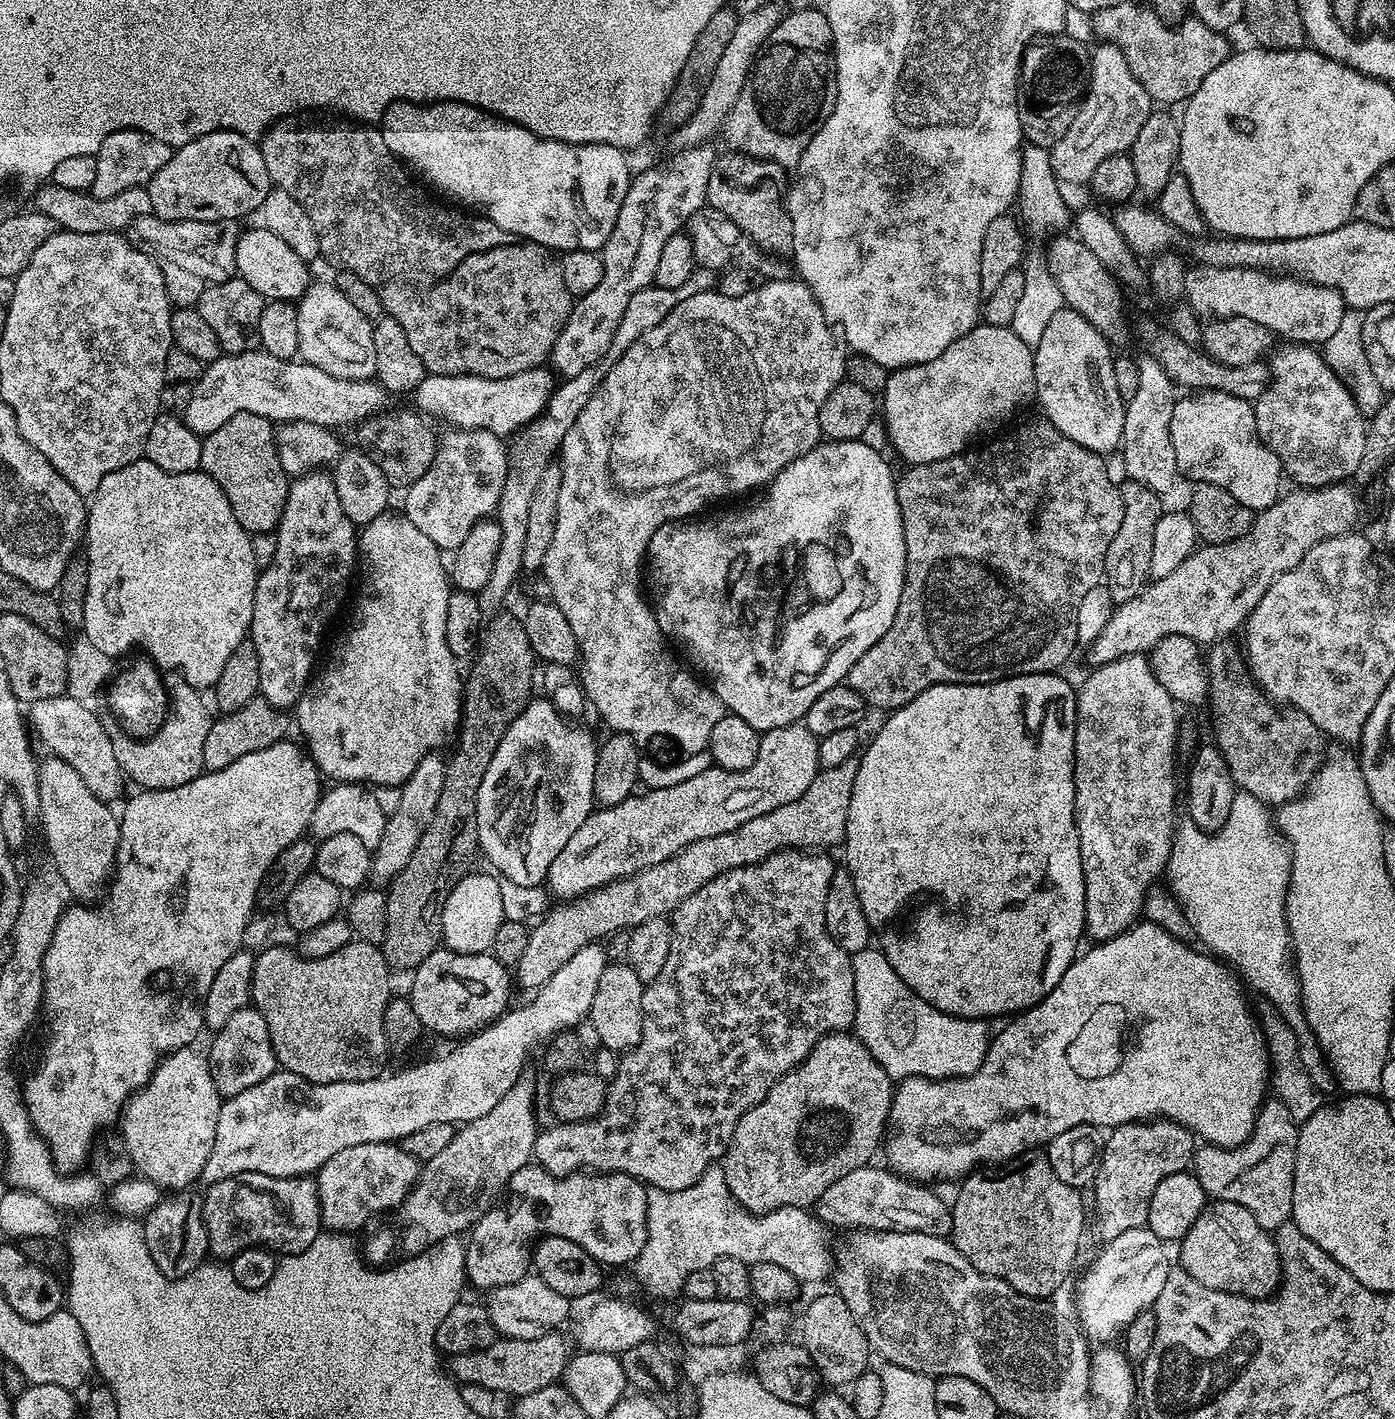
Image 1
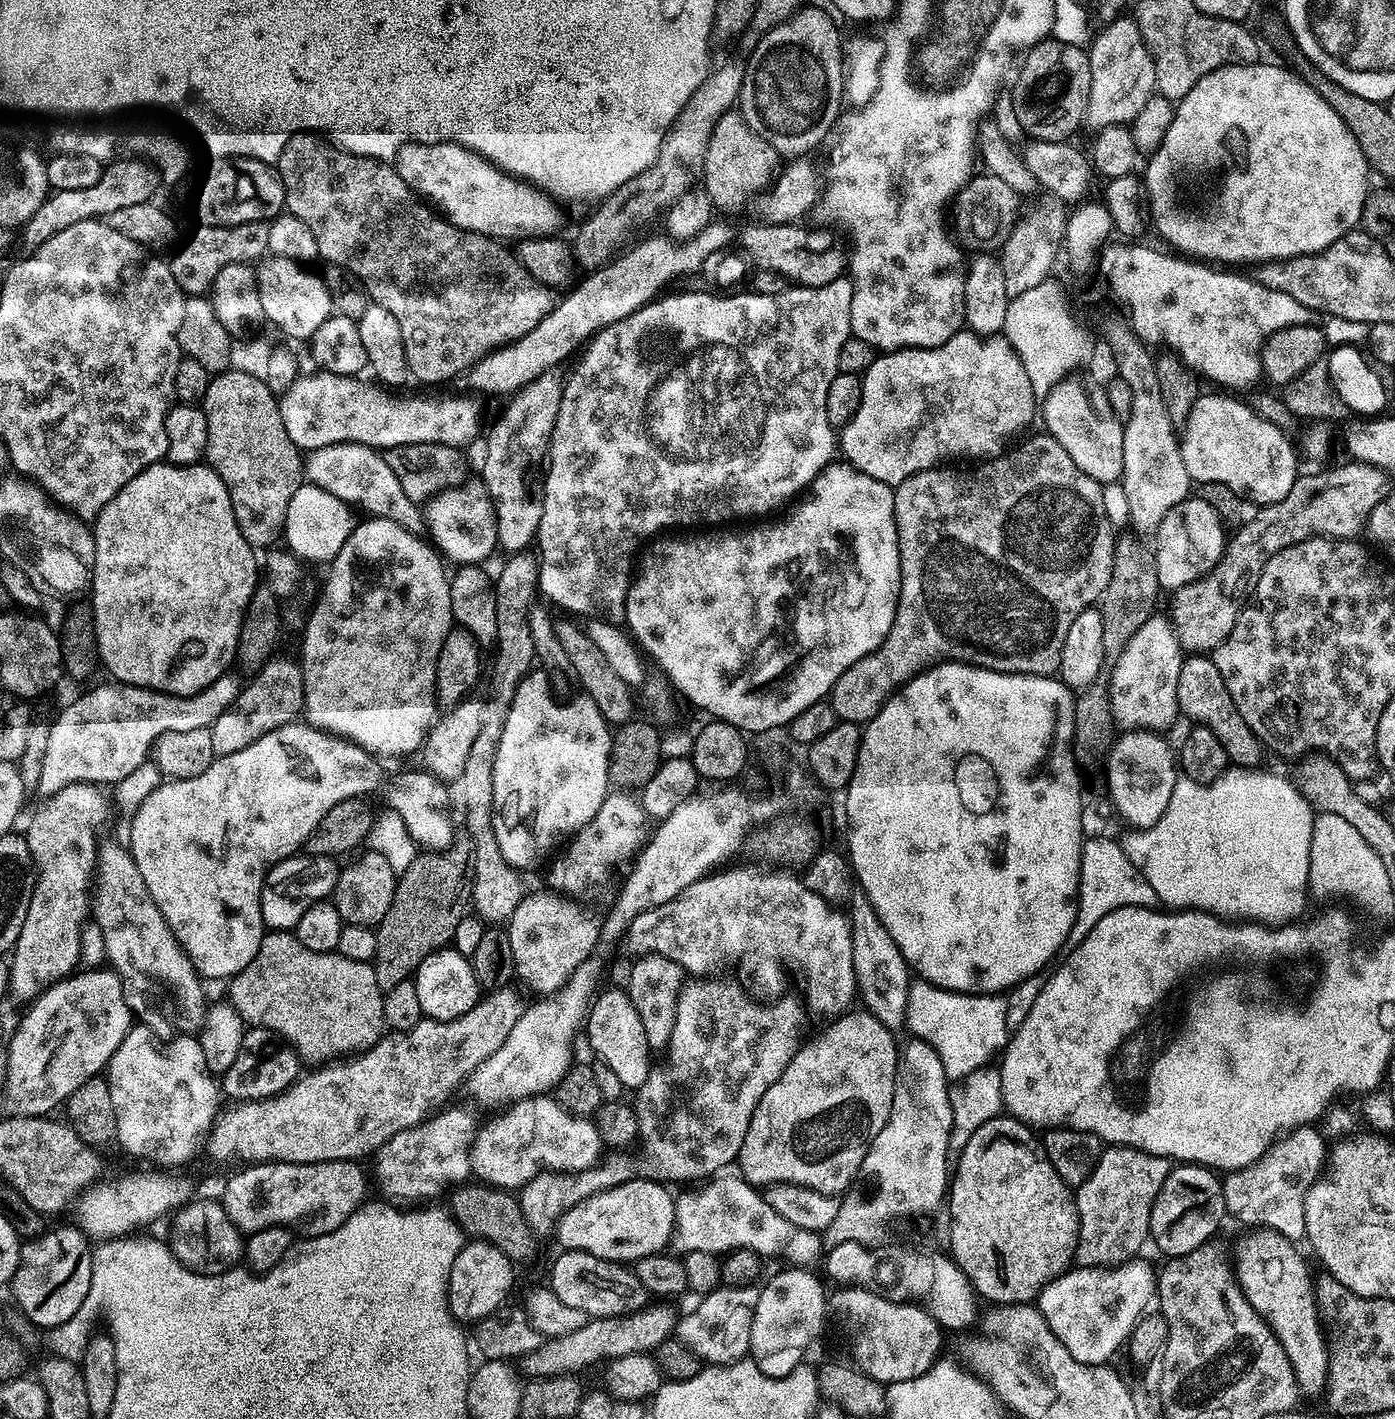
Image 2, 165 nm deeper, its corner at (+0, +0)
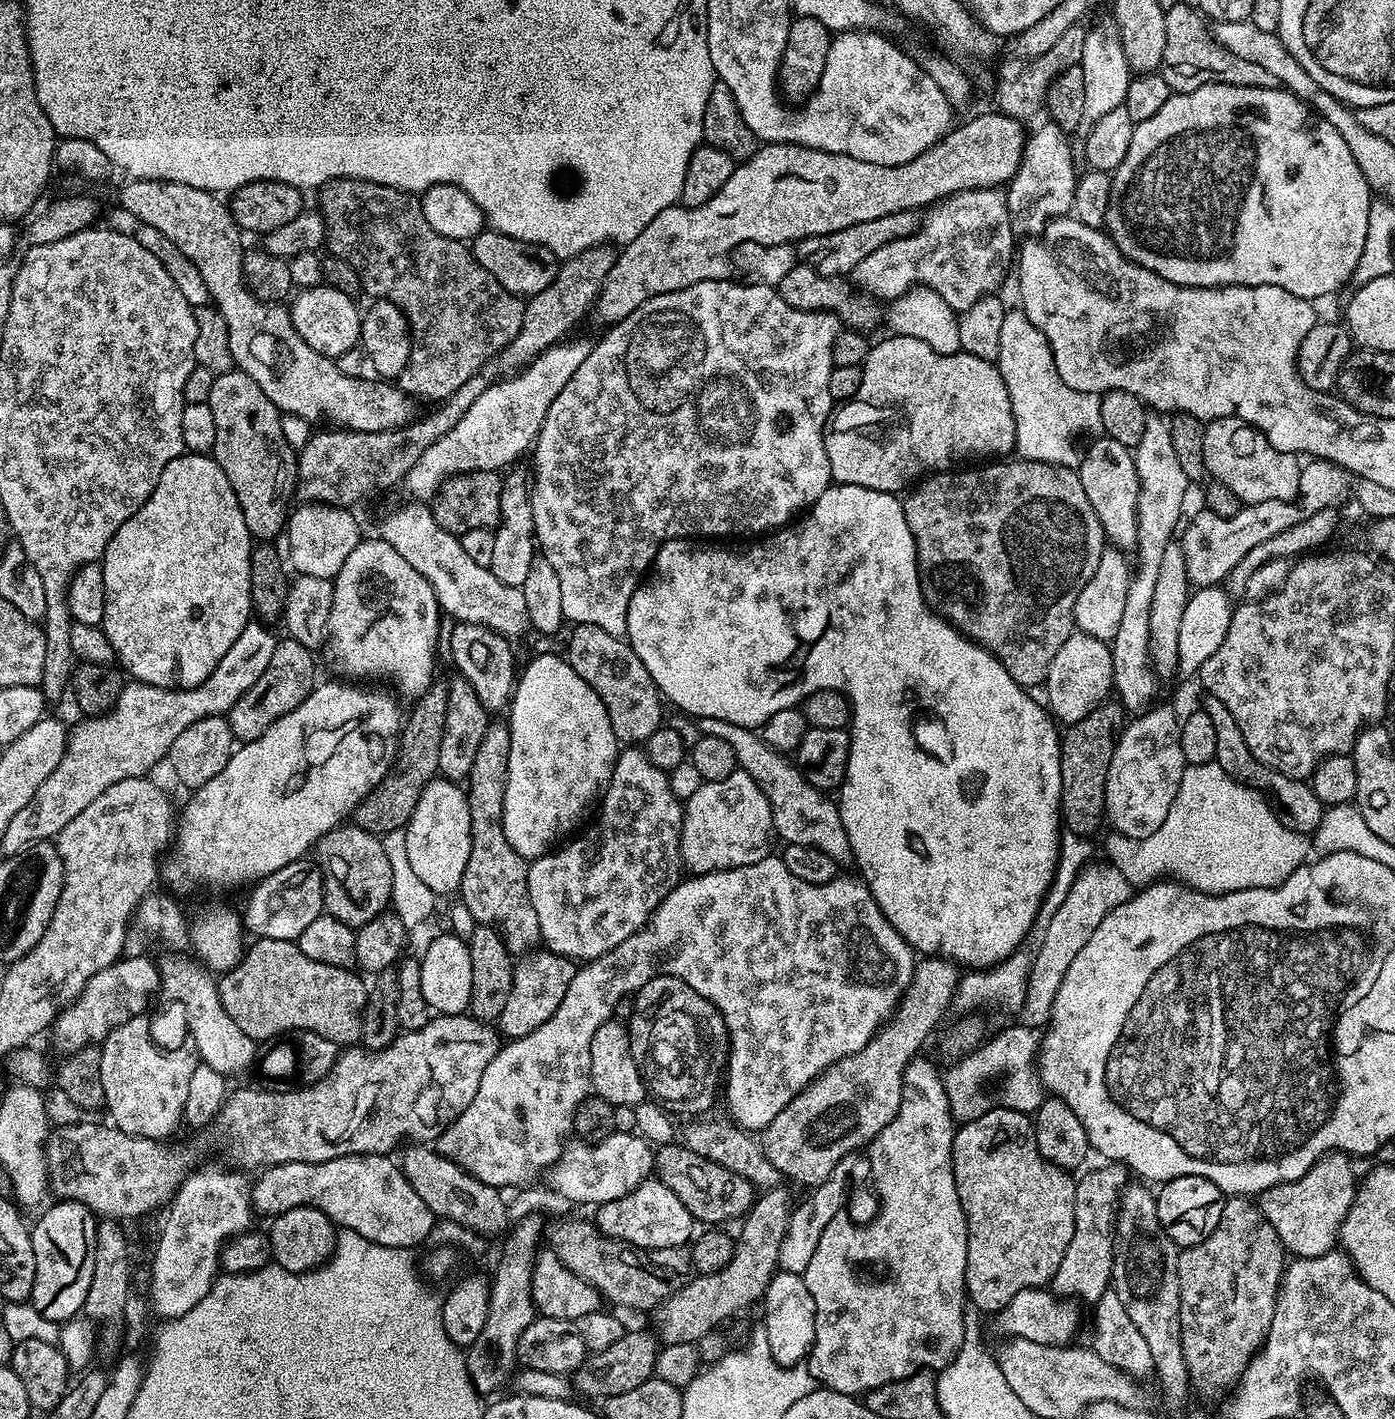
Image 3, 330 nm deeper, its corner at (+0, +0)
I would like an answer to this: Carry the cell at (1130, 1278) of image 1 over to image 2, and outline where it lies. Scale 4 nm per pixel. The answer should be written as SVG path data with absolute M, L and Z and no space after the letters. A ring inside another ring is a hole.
M1131 1258L1110 1267L1073 1267L1048 1283L1038 1295L1037 1307L1055 1336L1078 1362L1087 1365L1109 1363L1118 1348L1127 1343L1151 1300L1153 1303L1157 1273L1148 1261L1140 1259Z

